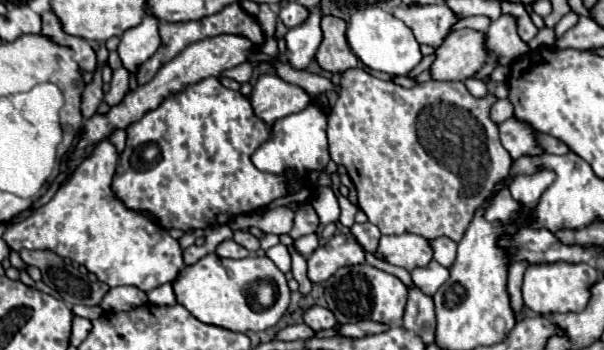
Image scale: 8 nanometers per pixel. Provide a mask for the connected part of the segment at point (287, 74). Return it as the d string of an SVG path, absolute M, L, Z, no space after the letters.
M283 64L283 72L279 74L285 82L291 82L291 84L299 84L303 90L307 90L313 98L321 92L327 92L329 88L331 90L339 90L337 86L333 86L327 78L321 78L317 74L309 74L309 72L303 72L303 70L293 70L291 66L285 66Z

